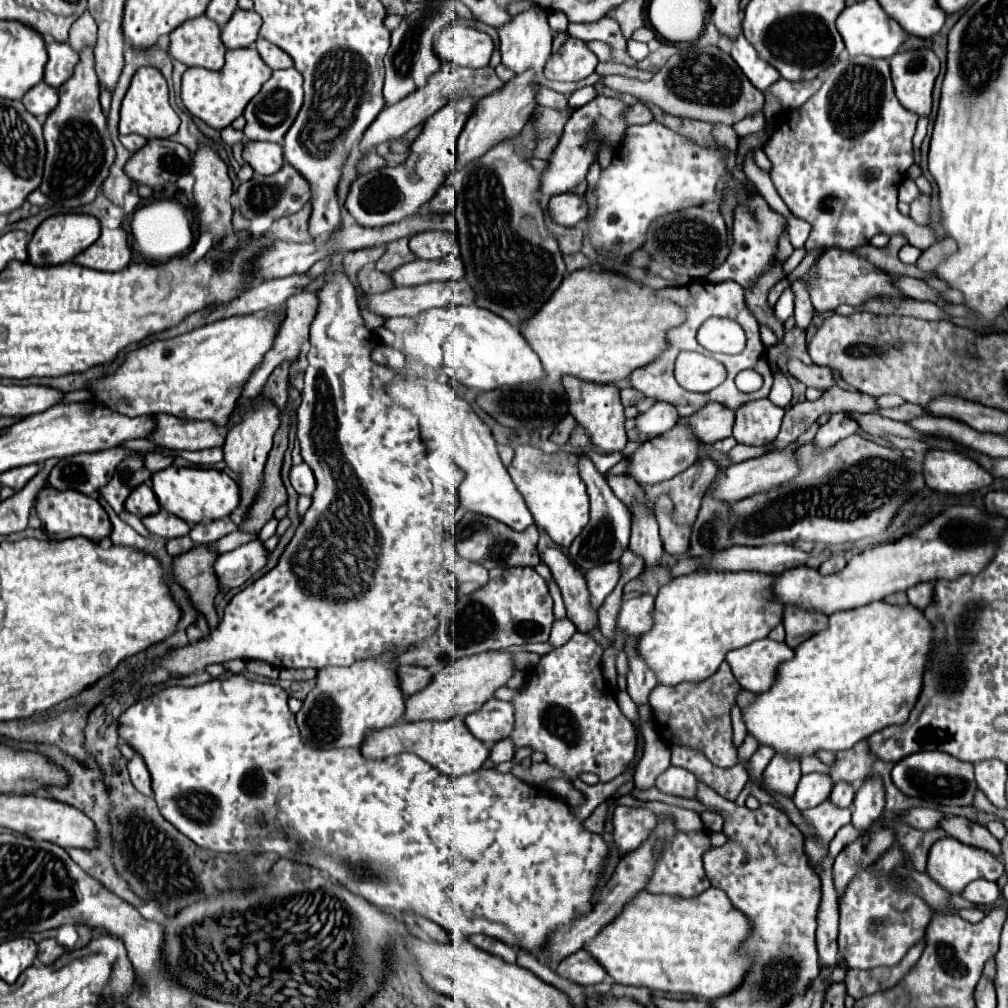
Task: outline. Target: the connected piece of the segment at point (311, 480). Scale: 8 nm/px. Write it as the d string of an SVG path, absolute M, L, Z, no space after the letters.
M305 462L291 468L291 484L297 490L297 494L307 494L307 496L311 496L317 486L313 470Z

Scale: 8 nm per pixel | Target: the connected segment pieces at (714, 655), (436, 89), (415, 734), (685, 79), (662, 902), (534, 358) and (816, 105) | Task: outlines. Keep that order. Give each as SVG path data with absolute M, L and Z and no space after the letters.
M709 570L709 574L691 572L667 582L655 598L655 626L639 638L637 648L657 674L657 682L669 686L685 680L701 682L719 668L729 650L765 638L783 620L785 608L777 598L769 598L773 578L755 570Z
M443 62L441 70L437 74L429 76L429 82L423 86L423 90L415 90L413 94L409 94L409 98L403 98L401 102L395 102L393 106L387 106L379 112L379 116L375 118L375 122L369 126L369 130L365 130L363 140L359 144L361 152L367 154L369 150L373 150L377 144L389 140L395 142L399 140L407 130L411 130L417 124L423 124L429 116L433 116L437 110L441 110L447 102L451 100L459 100L459 98L483 98L487 94L491 94L493 90L499 90L503 86L503 82L499 80L499 76L495 74L495 70L491 66L485 68L461 68L461 66L453 66L453 62Z
M453 716L449 720L433 722L433 720L421 720L421 722L397 722L393 726L385 726L385 730L377 730L377 734L369 734L365 738L365 746L361 746L361 752L365 758L387 758L399 752L413 752L439 772L447 776L463 776L471 774L481 768L481 764L487 760L489 750L481 740L477 740L465 726L463 718Z
M717 46L685 48L683 52L671 56L665 62L665 66L659 72L655 72L655 76L647 82L615 74L615 76L601 76L601 84L615 92L631 94L641 102L651 102L667 114L681 118L695 118L703 122L735 124L749 114L761 112L763 108L761 92L745 78L745 74L741 74L733 58L721 52Z
M713 886L693 898L653 896L649 892L639 892L623 908L617 920L605 926L591 942L587 942L585 950L589 950L593 958L601 962L601 966L617 984L645 986L649 990L661 992L693 994L699 1000L711 1002L721 994L731 994L737 988L737 982L741 982L741 978L745 978L745 974L749 972L749 966L753 966L753 958L745 958L739 954L739 948L745 944L751 928L751 922L743 914L739 914L739 910L729 902L727 894Z
M475 304L431 308L423 312L417 318L415 330L403 334L403 352L409 358L437 372L443 372L477 392L539 382L541 378L545 378L539 356L521 336L519 328L493 314L491 310L479 308Z
M867 56L839 60L823 86L799 110L791 110L785 116L763 150L773 164L771 180L779 196L797 218L807 220L813 228L805 242L807 252L825 252L831 246L859 248L865 240L881 232L887 236L901 234L921 252L941 240L931 226L917 226L913 218L897 210L899 182L903 182L907 168L913 164L911 138L915 134L915 124L917 114L905 110L893 92L889 62Z

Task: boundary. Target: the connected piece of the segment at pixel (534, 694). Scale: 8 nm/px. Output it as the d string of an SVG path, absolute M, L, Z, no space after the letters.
M575 632L567 644L541 658L541 662L533 670L533 676L529 678L529 684L519 690L517 698L513 700L515 730L511 734L511 740L515 742L515 746L531 746L533 750L543 752L547 756L547 762L563 770L569 780L577 778L581 772L593 772L601 782L609 782L615 776L623 774L635 758L637 734L631 720L627 720L619 710L611 688L603 680L601 656L603 646L599 642L595 642L589 634Z

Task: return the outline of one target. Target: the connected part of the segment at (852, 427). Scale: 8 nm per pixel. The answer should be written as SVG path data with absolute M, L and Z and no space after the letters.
M843 412L839 414L831 414L827 424L823 424L819 430L817 430L817 436L815 436L815 442L819 448L829 448L833 446L835 442L839 442L841 438L847 438L851 434L855 434L859 430L859 424L845 416Z

